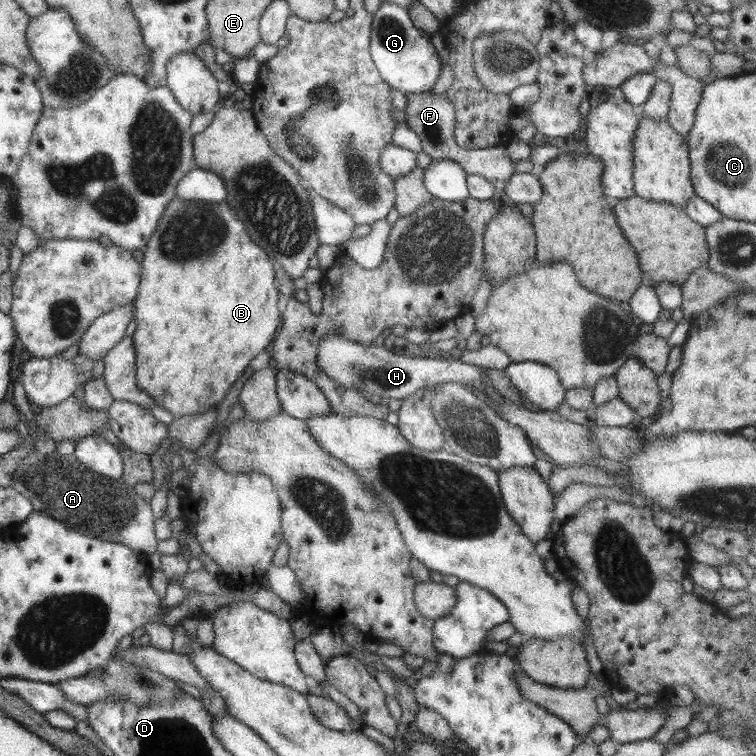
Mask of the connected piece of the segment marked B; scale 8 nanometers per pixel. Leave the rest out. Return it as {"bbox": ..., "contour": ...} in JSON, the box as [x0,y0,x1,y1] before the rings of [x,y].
{"bbox":[131,196,280,414],"contour":[[[177,196],[166,204],[153,234],[142,248],[140,284],[132,301],[136,328],[131,340],[134,348],[136,384],[149,394],[155,405],[174,414],[208,412],[225,396],[280,326],[277,288],[273,285],[273,262],[255,246],[241,220],[229,206],[204,201],[181,201]]]}

